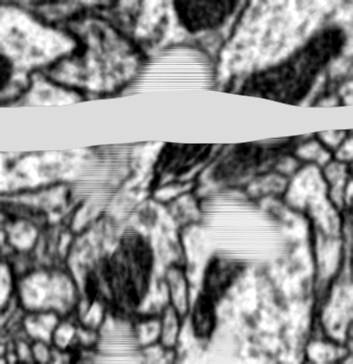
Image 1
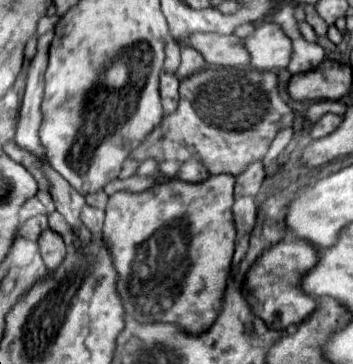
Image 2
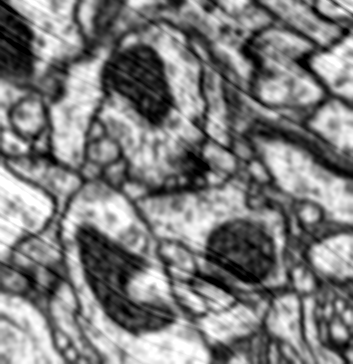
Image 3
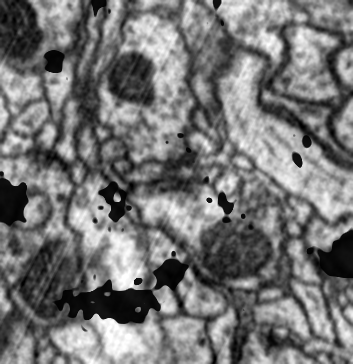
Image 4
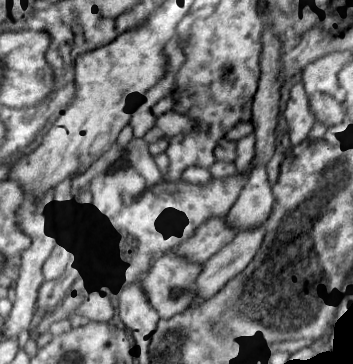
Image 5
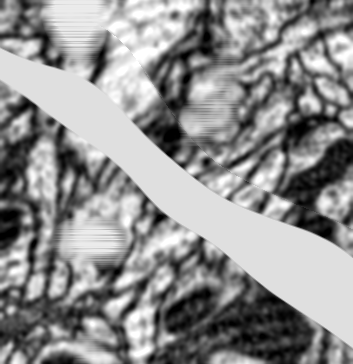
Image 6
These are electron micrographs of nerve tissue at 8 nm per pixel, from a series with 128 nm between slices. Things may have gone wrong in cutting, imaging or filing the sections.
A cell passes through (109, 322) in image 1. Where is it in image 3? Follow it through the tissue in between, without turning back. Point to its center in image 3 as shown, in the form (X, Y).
(221, 329)

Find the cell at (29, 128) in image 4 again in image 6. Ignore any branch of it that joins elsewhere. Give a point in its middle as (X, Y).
(336, 93)

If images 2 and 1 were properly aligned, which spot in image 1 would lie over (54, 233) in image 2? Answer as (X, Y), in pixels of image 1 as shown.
(326, 139)

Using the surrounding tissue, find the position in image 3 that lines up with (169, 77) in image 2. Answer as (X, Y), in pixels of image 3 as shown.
(194, 286)

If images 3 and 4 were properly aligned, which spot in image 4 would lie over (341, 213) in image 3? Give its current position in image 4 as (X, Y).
(343, 214)

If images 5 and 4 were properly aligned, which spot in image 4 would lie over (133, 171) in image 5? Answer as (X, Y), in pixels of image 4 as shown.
(215, 175)

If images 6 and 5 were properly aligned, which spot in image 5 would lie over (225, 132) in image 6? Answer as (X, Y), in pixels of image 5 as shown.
(216, 166)

